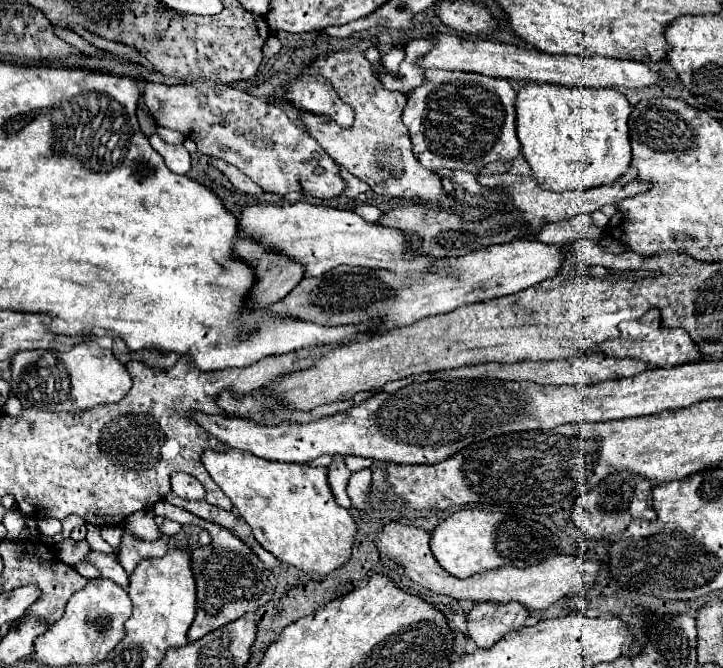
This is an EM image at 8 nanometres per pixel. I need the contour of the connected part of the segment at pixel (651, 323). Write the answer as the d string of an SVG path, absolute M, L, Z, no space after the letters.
M657 308L645 314L643 324L639 324L639 330L631 328L629 332L621 332L621 336L615 338L615 342L607 342L605 346L601 346L599 352L605 352L607 356L615 356L615 358L641 358L643 362L649 362L655 368L669 368L669 366L695 362L703 358L685 330L661 326L661 314Z

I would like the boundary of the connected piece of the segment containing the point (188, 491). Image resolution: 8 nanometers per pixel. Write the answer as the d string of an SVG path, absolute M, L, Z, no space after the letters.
M175 472L171 476L171 490L175 494L179 494L181 498L187 498L187 500L201 500L205 498L205 490L201 486L201 482L197 482L197 478L185 474L185 472Z

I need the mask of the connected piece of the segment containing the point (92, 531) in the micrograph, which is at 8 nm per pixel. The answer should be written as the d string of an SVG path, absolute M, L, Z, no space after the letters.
M87 524L87 542L89 542L91 550L101 550L101 552L105 552L105 554L115 554L115 556L117 556L117 550L111 548L111 546L101 538L97 526Z

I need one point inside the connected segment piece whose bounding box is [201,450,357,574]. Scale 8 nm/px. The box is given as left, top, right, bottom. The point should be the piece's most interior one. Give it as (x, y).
(293, 514)

